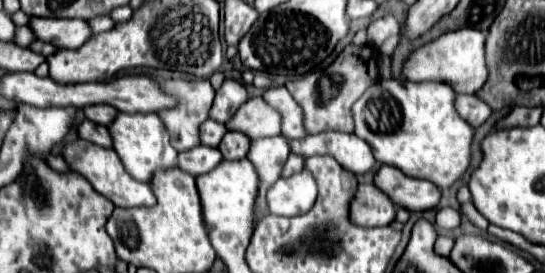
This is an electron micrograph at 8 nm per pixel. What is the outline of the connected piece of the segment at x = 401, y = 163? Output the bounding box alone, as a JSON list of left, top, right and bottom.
[353,80,473,188]

